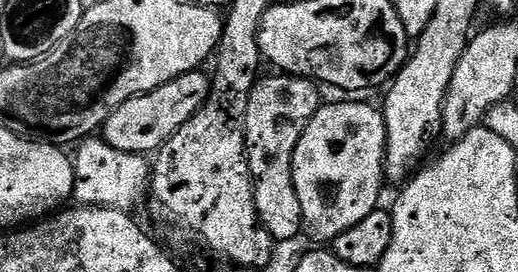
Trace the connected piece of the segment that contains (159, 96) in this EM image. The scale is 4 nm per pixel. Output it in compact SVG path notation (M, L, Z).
M190 72L178 76L176 82L168 82L151 92L135 96L111 112L103 127L103 141L111 148L119 148L119 152L152 155L208 102L210 89L208 77L205 79L201 72Z

